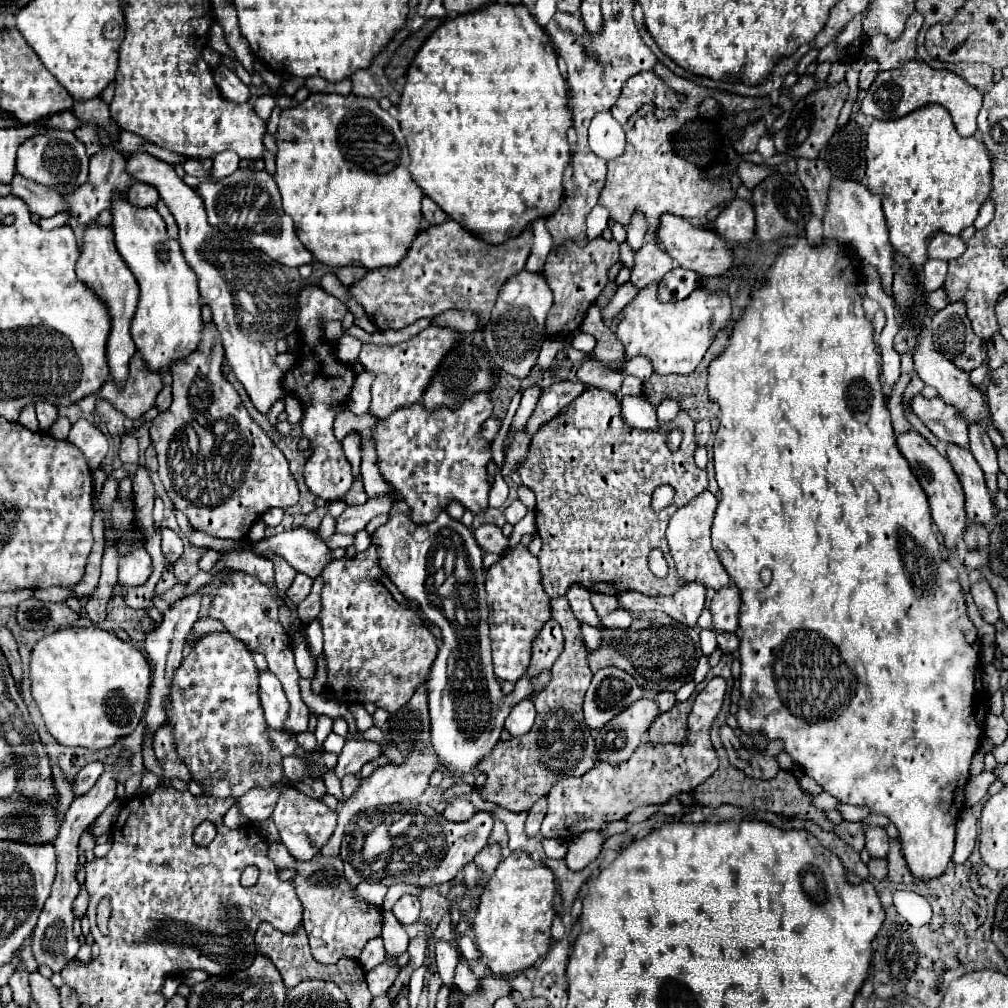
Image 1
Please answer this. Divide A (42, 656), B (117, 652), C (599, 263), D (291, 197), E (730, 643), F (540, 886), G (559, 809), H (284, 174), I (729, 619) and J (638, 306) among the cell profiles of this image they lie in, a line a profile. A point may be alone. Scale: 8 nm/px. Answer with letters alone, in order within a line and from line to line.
A B
C
D H
E
F
G
I
J

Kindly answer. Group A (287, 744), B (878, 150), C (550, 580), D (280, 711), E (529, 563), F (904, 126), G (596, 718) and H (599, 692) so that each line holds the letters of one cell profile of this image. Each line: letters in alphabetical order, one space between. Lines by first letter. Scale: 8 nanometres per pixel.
A
B F
C
D
E
G H

